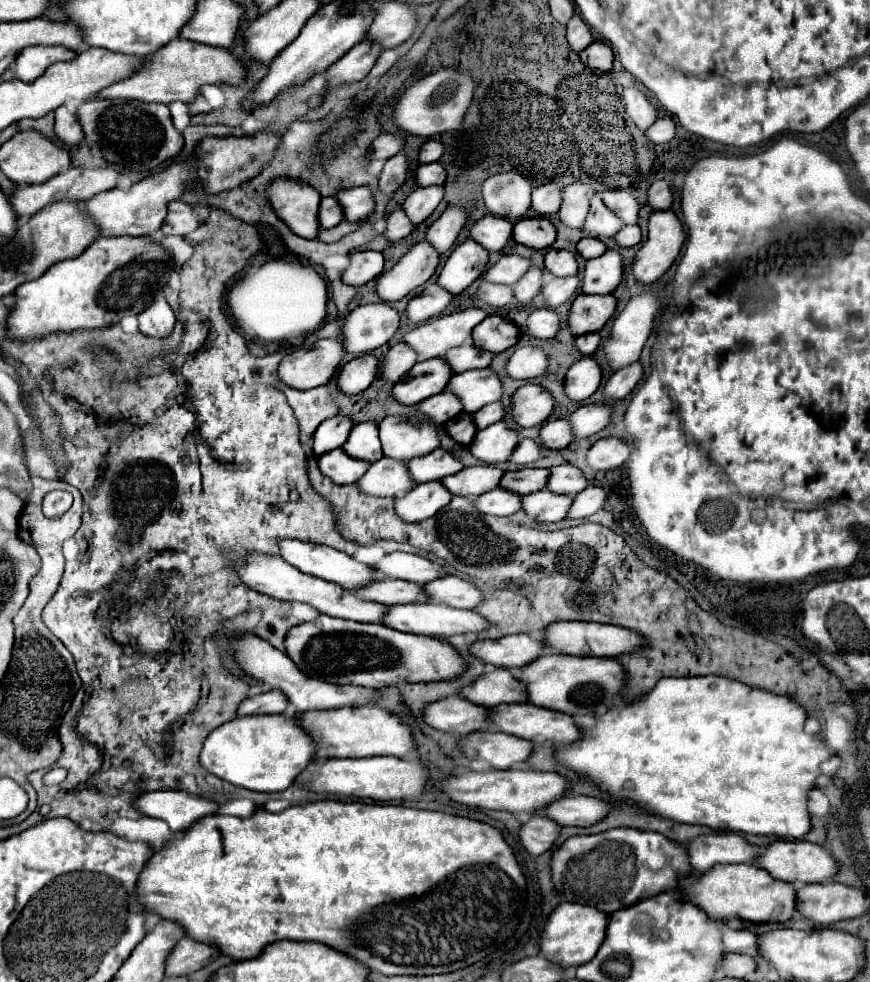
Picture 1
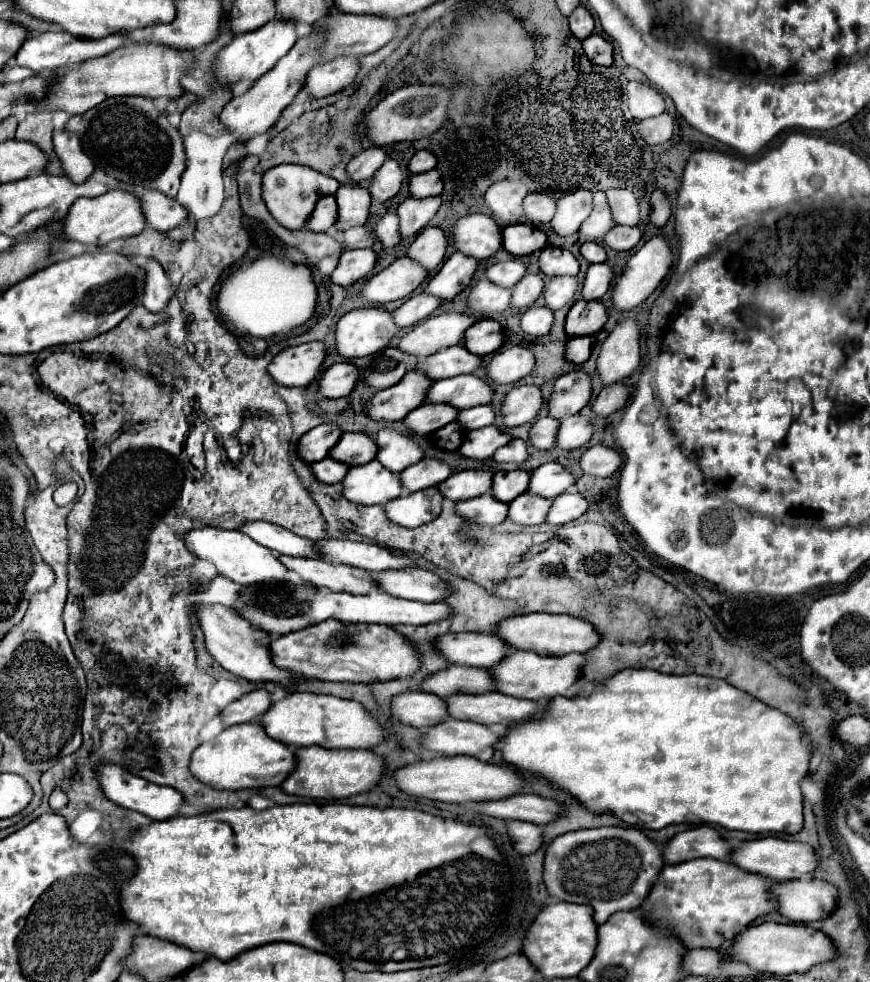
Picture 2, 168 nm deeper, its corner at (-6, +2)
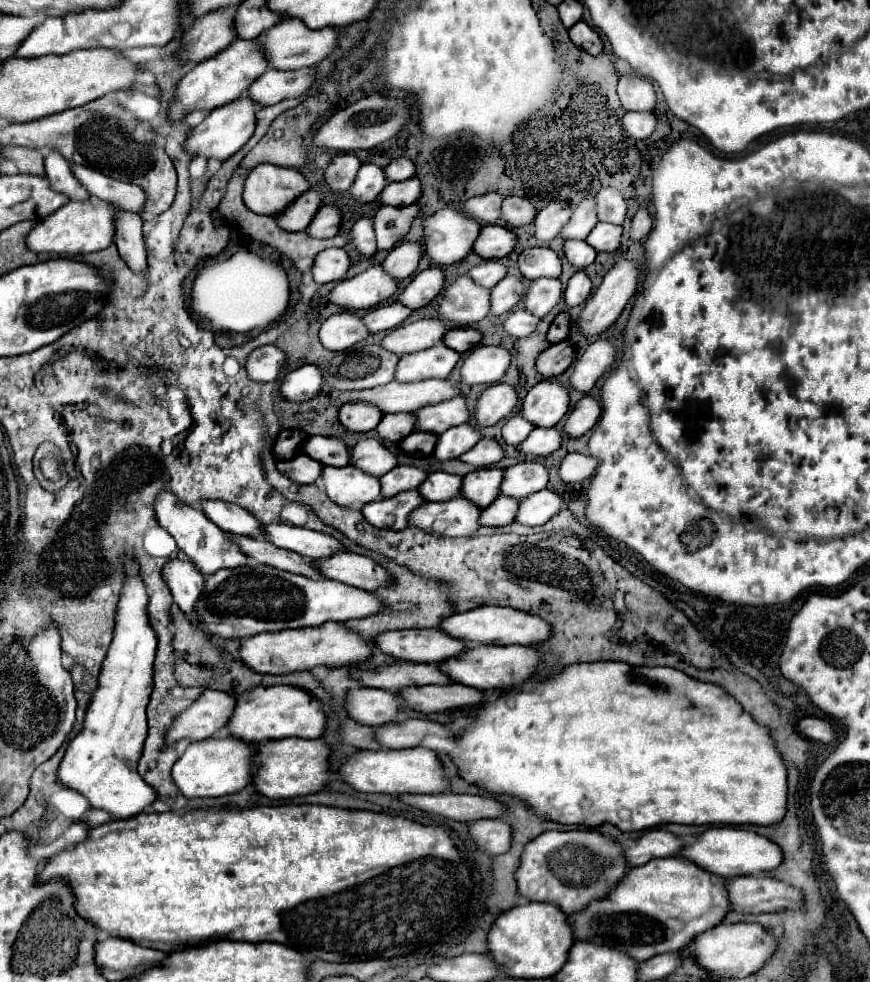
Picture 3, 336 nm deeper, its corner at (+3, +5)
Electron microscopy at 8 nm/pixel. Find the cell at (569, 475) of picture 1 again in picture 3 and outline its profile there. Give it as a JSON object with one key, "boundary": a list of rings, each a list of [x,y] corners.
{"boundary":[[[520,462],[504,470],[502,494],[512,498],[526,498],[548,484],[548,470],[540,462]]]}

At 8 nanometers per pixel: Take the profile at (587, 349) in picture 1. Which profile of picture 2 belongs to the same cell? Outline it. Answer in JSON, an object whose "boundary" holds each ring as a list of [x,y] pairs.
{"boundary":[[[571,337],[565,345],[565,359],[573,365],[583,365],[591,355],[593,343],[593,337]]]}

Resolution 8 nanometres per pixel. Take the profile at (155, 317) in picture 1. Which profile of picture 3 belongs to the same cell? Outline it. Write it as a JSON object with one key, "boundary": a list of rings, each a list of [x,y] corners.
{"boundary":[[[118,210],[114,242],[118,246],[120,258],[134,274],[148,272],[148,254],[142,242],[142,218],[138,214]]]}

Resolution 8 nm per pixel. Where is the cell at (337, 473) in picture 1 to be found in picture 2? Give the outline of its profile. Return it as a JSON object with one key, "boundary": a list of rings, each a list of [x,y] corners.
{"boundary":[[[325,457],[319,463],[311,463],[309,467],[311,467],[313,475],[321,483],[327,483],[327,485],[341,483],[343,481],[343,475],[347,473],[347,465],[345,463],[335,463],[335,459],[331,459],[331,457]]]}

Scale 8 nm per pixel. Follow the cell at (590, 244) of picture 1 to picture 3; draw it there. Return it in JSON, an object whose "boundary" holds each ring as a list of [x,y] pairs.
{"boundary":[[[566,240],[564,244],[564,254],[570,260],[572,266],[576,266],[578,270],[590,266],[596,258],[596,250],[592,246],[588,246],[584,240]]]}

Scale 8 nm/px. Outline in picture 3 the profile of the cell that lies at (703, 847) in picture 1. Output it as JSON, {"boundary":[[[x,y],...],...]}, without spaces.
{"boundary":[[[648,830],[642,838],[636,840],[634,848],[626,848],[624,854],[634,866],[642,866],[654,858],[678,856],[686,844],[672,832],[666,830]]]}

